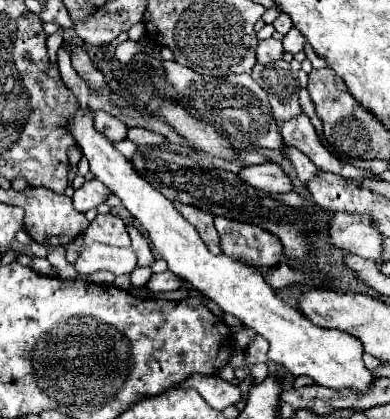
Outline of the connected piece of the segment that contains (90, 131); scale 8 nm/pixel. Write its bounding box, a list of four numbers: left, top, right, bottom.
[70,109,374,395]

